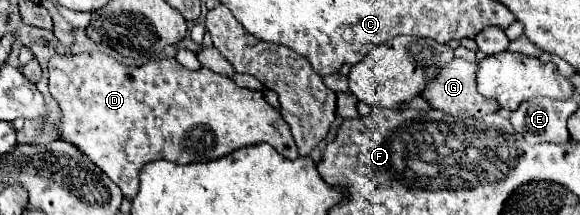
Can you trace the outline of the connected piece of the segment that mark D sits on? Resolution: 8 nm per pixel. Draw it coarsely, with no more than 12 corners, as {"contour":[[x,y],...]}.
{"contour":[[54,55],[58,139],[122,191],[290,127],[260,91],[176,59]]}

